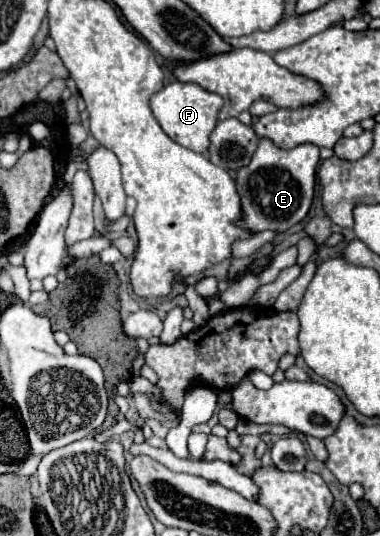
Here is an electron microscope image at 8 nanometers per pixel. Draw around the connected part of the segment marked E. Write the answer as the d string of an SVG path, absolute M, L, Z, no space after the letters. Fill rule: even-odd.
M261 139L251 163L243 167L235 179L243 203L243 221L237 225L259 233L265 229L285 231L301 223L313 201L319 161L319 149L311 143L303 143L293 149L279 149L271 139Z

